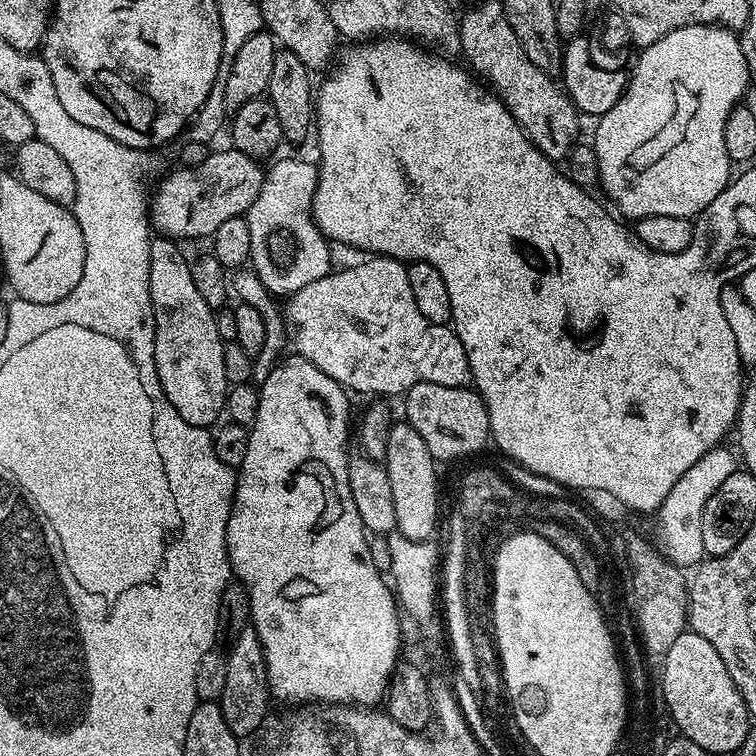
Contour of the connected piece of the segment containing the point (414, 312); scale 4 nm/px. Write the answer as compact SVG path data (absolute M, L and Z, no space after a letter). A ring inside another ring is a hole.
M373 255L371 258L364 258L361 264L356 264L353 268L344 268L341 272L333 270L327 276L318 278L318 282L310 282L310 286L302 286L302 290L293 292L291 296L283 301L283 304L284 328L288 331L288 336L292 339L293 346L296 347L293 348L295 355L308 360L314 366L318 366L318 370L322 370L322 374L334 378L334 382L338 382L341 388L349 393L369 392L372 398L388 398L384 396L398 395L397 397L399 397L401 394L407 394L414 385L422 382L434 382L438 386L454 386L455 388L467 388L472 384L470 362L466 358L466 350L462 346L462 342L448 324L430 322L430 318L425 318L422 310L418 310L418 306L414 303L414 293L410 290L408 269L401 261L392 260L388 256L377 255Z

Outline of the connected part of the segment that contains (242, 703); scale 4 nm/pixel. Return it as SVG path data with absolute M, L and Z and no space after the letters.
M249 626L238 634L236 640L231 641L226 655L226 687L218 701L222 710L222 718L226 718L226 726L238 738L252 736L264 724L268 716L268 704L273 703L270 682L266 674L266 654L262 650L262 642L258 638L255 628Z

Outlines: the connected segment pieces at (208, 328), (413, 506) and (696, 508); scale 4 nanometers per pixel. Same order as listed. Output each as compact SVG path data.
M167 238L153 239L152 245L150 246L150 302L154 310L154 322L156 323L156 333L154 334L154 366L158 370L158 382L162 382L162 390L166 394L170 406L174 406L174 410L178 410L178 415L181 416L184 421L190 422L190 426L211 429L213 425L221 419L219 416L222 416L222 413L225 411L226 401L228 399L230 385L226 378L226 362L224 361L224 346L226 342L218 334L216 312L210 306L206 306L206 301L198 294L198 290L194 286L192 265L189 257L184 257L183 254L180 253L180 248L181 245L177 243L177 241Z
M406 422L393 423L383 463L388 469L390 490L394 490L396 531L408 539L427 540L436 528L436 515L440 512L442 488L439 483L432 488L424 488L424 484L420 484L420 443L422 440L416 440L416 435L418 435L418 430L414 430L414 426Z
M724 446L712 448L682 474L682 478L674 484L663 500L660 509L662 532L659 543L664 555L676 567L692 568L703 561L705 547L702 543L702 513L706 508L707 499L737 470L738 458L733 451L731 453L724 449Z

